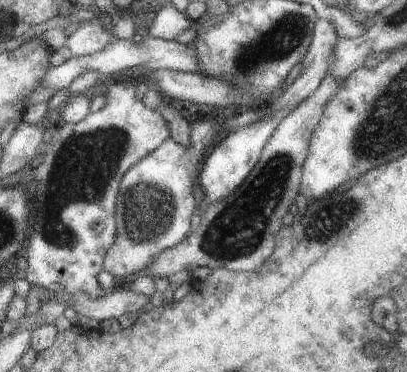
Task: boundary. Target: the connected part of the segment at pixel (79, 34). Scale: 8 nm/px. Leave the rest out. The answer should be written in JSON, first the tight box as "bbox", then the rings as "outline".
{"bbox":[64,21,114,57],"outline":[[[88,21],[86,25],[80,25],[80,29],[74,29],[66,35],[64,47],[72,53],[72,57],[86,55],[90,51],[98,51],[104,45],[114,41],[114,37],[110,35],[108,29],[110,27],[100,27],[100,25],[94,25]]]}

